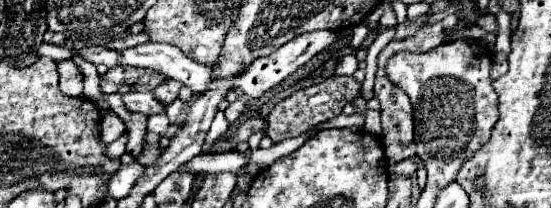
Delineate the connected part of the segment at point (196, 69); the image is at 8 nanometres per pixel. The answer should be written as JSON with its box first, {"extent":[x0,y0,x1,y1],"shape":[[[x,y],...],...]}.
{"extent":[120,43,216,95],"shape":[[[144,43],[126,49],[122,51],[120,65],[132,65],[132,67],[138,65],[160,71],[162,75],[184,83],[198,95],[202,95],[216,81],[212,77],[210,65],[200,65],[182,55],[174,45],[164,45],[164,43]]]}

